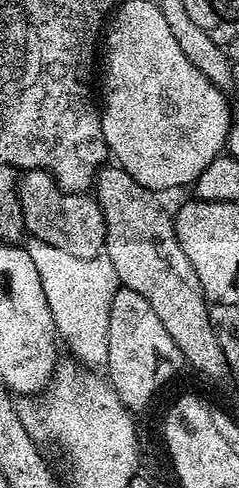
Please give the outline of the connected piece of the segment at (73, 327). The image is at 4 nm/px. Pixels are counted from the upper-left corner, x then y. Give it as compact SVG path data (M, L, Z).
M35 238L29 239L26 247L30 262L34 262L38 276L42 278L57 337L68 343L69 350L76 355L73 357L79 363L93 370L103 369L108 363L110 306L114 302L114 294L122 287L118 274L114 274L114 266L107 255L74 258L74 254L66 254L66 250L58 250L58 246L50 246Z

